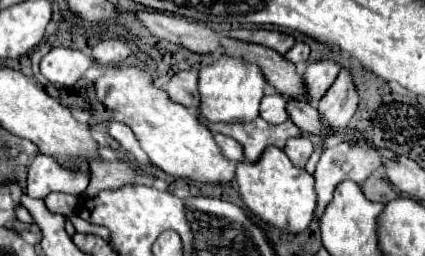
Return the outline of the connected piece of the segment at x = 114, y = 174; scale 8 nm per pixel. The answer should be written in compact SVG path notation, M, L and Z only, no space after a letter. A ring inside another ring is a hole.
M97 160L91 162L91 182L85 190L87 196L95 196L101 188L121 188L121 184L135 182L137 174L121 160Z

